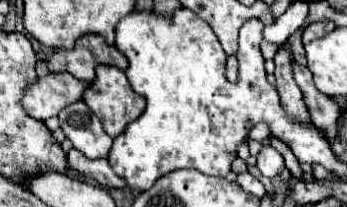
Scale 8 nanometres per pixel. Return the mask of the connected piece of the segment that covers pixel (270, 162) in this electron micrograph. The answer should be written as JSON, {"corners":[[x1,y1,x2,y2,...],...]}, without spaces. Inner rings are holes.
{"corners":[[262,147,262,151,258,153,258,169,264,177,268,179,274,179,282,173,284,169,284,159,282,155,274,149,274,147]]}

